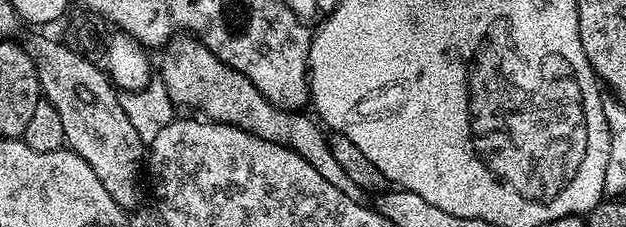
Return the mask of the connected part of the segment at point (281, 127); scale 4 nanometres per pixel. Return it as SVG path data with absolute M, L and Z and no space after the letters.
M175 35L165 45L162 54L158 76L176 106L196 108L204 112L209 121L233 124L235 128L250 131L264 141L287 145L300 153L313 169L319 171L341 193L344 188L350 188L350 184L355 184L344 170L340 170L330 151L325 131L312 116L310 118L306 116L307 113L277 108L268 103L250 79L217 59L197 37Z

